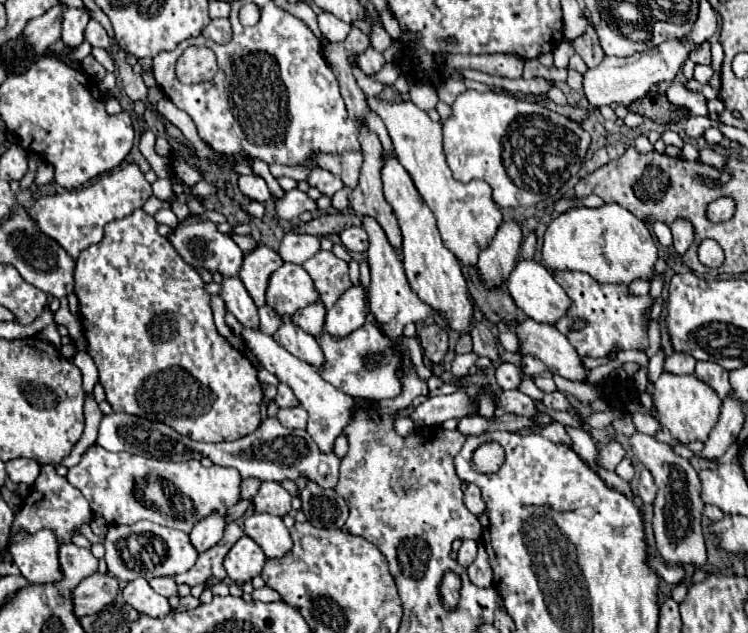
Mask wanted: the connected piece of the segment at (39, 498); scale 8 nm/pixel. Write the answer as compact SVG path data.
M43 466L37 482L29 490L29 496L23 500L21 510L15 514L15 522L11 530L17 530L17 526L21 526L23 530L49 528L57 534L59 542L71 542L73 532L77 532L81 524L91 522L91 520L93 520L93 512L89 510L89 504L83 498L83 494L75 490L73 486L69 486L67 478L57 476L53 466Z

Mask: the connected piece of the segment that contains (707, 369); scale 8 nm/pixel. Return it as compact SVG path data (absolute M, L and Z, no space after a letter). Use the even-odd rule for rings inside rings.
M697 362L695 376L701 378L703 382L707 382L717 392L719 398L725 398L725 394L729 394L729 390L731 390L729 372L715 362Z

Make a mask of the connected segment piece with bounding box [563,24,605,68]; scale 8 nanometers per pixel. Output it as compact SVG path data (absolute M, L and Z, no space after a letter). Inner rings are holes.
M591 24L587 26L587 30L585 30L579 38L575 38L575 40L563 38L563 42L571 42L571 44L573 44L575 52L583 58L583 62L587 64L587 68L597 66L597 64L605 58L603 50L601 50L601 46L599 46L599 38L597 38L597 34L595 34L595 30L593 30Z

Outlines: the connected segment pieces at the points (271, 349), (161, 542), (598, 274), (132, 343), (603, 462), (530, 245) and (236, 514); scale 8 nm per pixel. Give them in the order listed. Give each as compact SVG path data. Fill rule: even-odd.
M227 312L227 316L225 316L225 322L227 322L227 326L231 328L231 332L233 332L237 338L241 338L241 340L245 342L245 346L257 356L259 364L261 364L267 372L275 374L275 376L279 378L279 382L283 382L283 384L287 384L289 388L293 388L295 396L299 398L299 404L301 404L301 406L307 410L307 414L309 414L309 424L307 424L309 436L317 442L317 446L319 446L321 452L325 452L325 454L333 452L333 446L335 446L337 436L339 436L341 430L349 424L351 410L353 410L353 406L355 406L355 398L349 398L347 394L341 394L335 386L331 386L329 382L325 382L325 380L313 370L311 364L301 362L299 358L295 358L293 354L289 354L289 352L287 352L283 346L279 346L271 336L267 336L267 334L255 330L255 328L243 326L243 324L241 324L233 314L229 314L229 312Z
M141 520L133 526L111 526L105 536L105 560L109 572L117 580L153 578L153 576L175 576L193 568L197 560L197 550L189 540L189 534Z
M619 204L571 208L545 230L543 264L547 270L585 272L601 284L631 284L635 278L649 280L655 260L657 248L645 222Z
M137 208L133 214L125 216L123 220L109 222L109 226L105 226L105 238L101 240L101 244L91 246L89 250L85 250L85 254L81 254L77 258L75 294L79 298L79 314L81 314L83 334L87 338L87 352L91 354L91 358L95 360L95 364L99 368L99 382L103 384L105 394L107 394L107 402L113 406L115 412L129 412L129 414L143 416L143 418L149 418L155 422L165 422L167 426L175 428L179 434L185 434L193 440L201 440L201 442L239 440L247 434L253 434L259 428L259 424L261 424L259 404L261 404L263 392L261 392L261 386L257 380L257 370L247 356L243 356L225 338L221 338L217 334L215 324L213 324L211 306L209 306L209 294L203 290L201 276L195 272L193 266L189 266L179 256L179 252L173 248L173 244L167 238L159 236L153 216L149 216L147 212Z
M615 440L597 450L597 462L599 462L599 466L605 468L605 470L609 470L609 472L613 472L623 458L625 458L625 450Z
M529 232L529 236L521 244L521 256L525 260L531 260L535 254L535 246L537 246L537 236L535 236L535 232Z
M241 500L235 506L229 508L225 514L227 516L227 523L236 521L242 517L249 507L252 507L252 500Z

